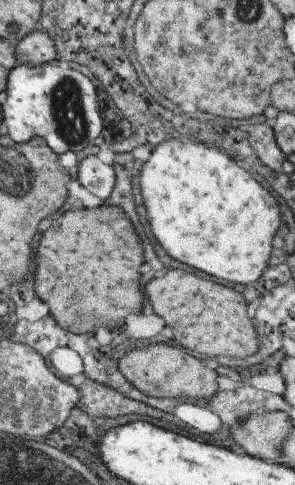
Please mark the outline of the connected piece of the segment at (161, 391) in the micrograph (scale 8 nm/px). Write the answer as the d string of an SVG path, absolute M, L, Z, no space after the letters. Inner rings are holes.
M149 345L142 349L136 348L123 352L118 356L119 371L125 379L139 391L151 397L177 397L204 401L217 393L216 374L206 367L199 359L185 353L183 349L175 349L169 345Z

